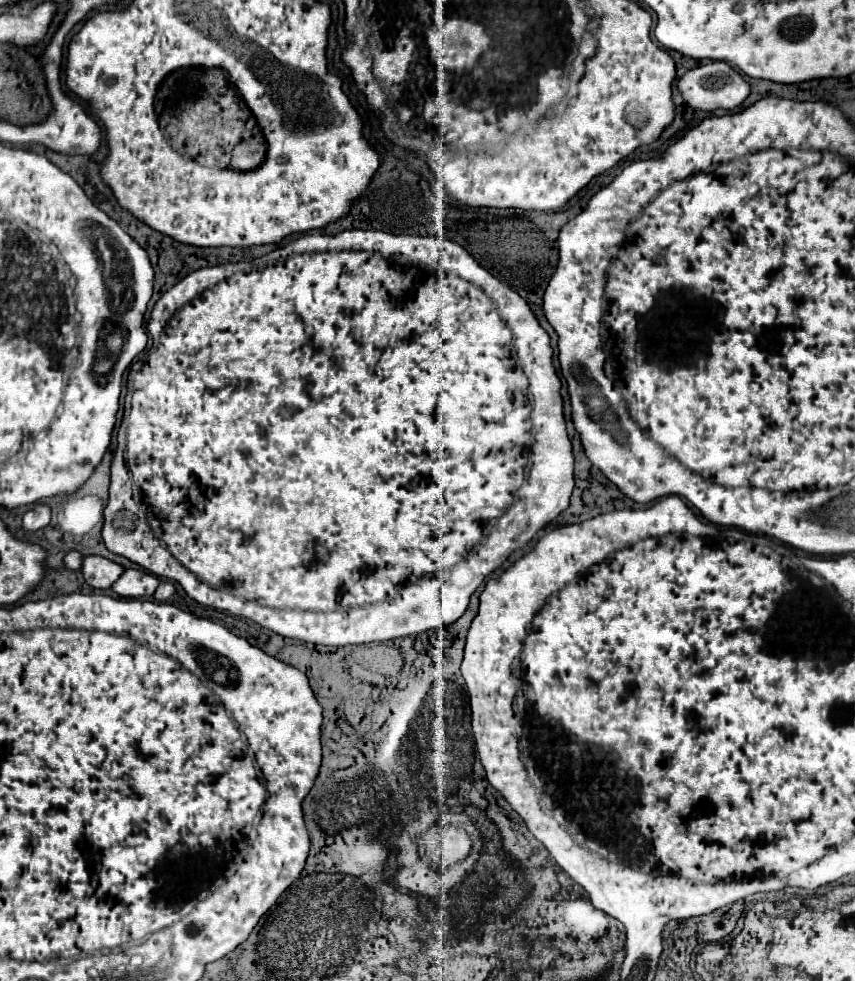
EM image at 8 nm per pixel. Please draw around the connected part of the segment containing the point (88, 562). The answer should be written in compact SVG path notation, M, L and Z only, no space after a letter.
M88 555L84 557L82 573L86 583L94 589L110 589L114 581L124 573L124 567L100 555Z

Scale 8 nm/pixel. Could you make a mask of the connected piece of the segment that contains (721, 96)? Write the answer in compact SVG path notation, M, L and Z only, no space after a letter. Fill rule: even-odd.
M712 61L708 65L702 65L698 69L688 71L680 81L678 89L686 103L694 109L702 111L714 111L714 109L736 109L748 95L750 95L750 83L728 63L724 61Z

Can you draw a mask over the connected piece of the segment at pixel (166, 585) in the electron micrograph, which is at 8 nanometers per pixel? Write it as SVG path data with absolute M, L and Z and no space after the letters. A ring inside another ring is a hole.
M162 581L162 583L158 585L156 593L154 593L154 599L156 599L156 601L168 601L174 593L176 593L174 583L170 583L170 581Z

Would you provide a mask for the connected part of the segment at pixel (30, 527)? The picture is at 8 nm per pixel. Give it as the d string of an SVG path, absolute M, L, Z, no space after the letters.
M44 503L34 505L26 515L24 515L24 529L26 531L36 531L42 529L50 523L50 507Z

